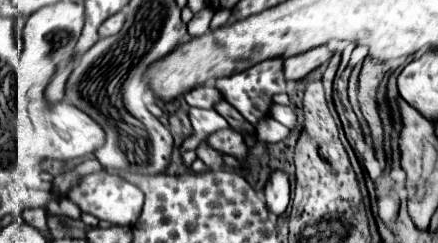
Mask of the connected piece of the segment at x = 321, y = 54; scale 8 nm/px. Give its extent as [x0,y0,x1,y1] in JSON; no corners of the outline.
[285,46,331,82]

